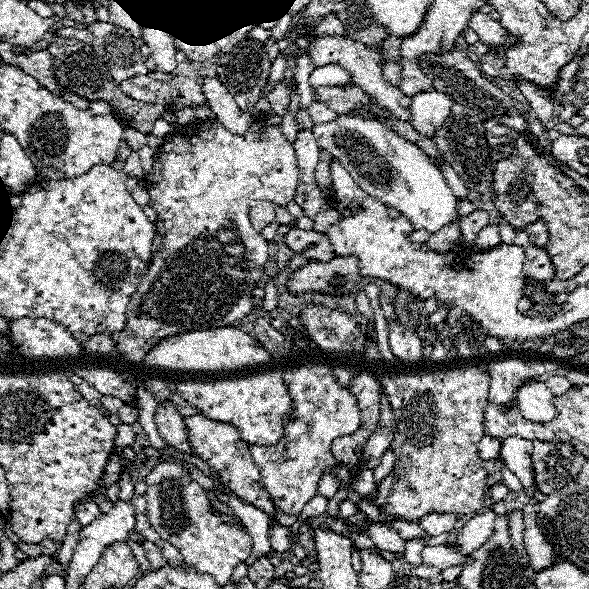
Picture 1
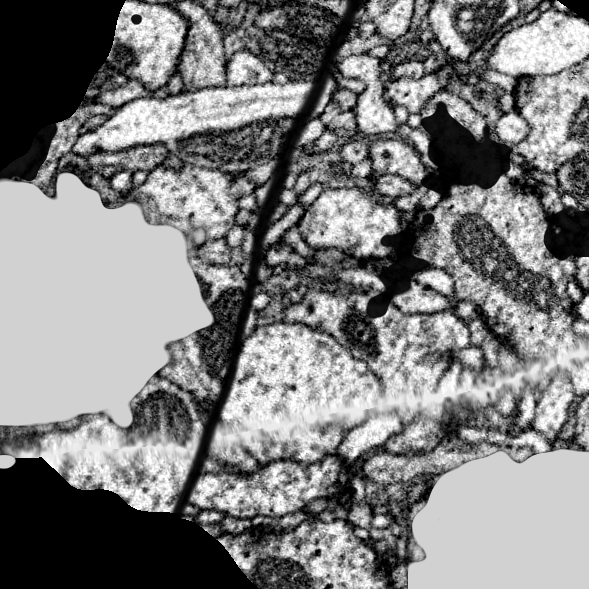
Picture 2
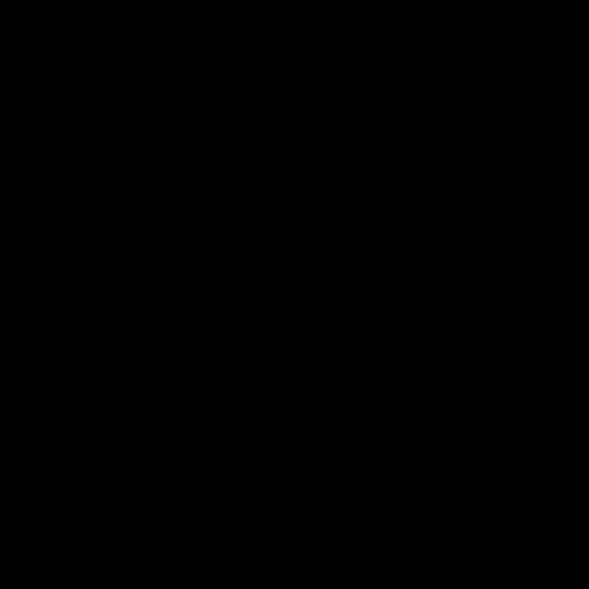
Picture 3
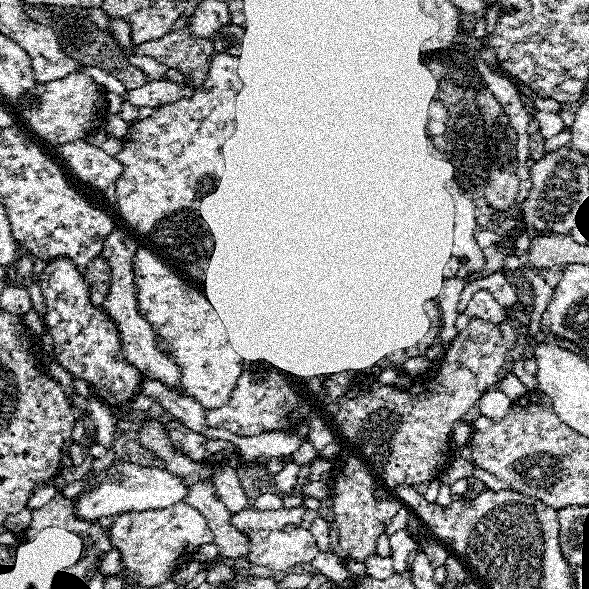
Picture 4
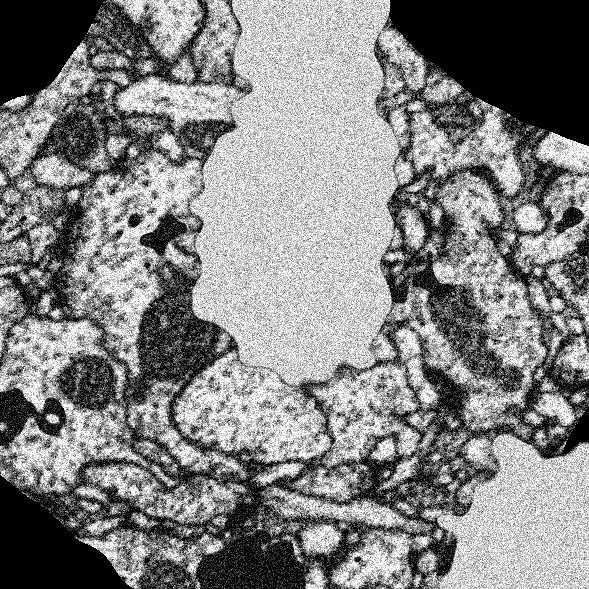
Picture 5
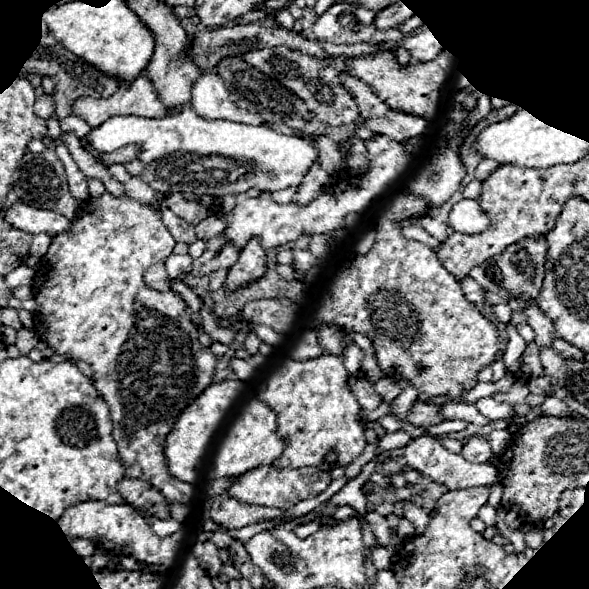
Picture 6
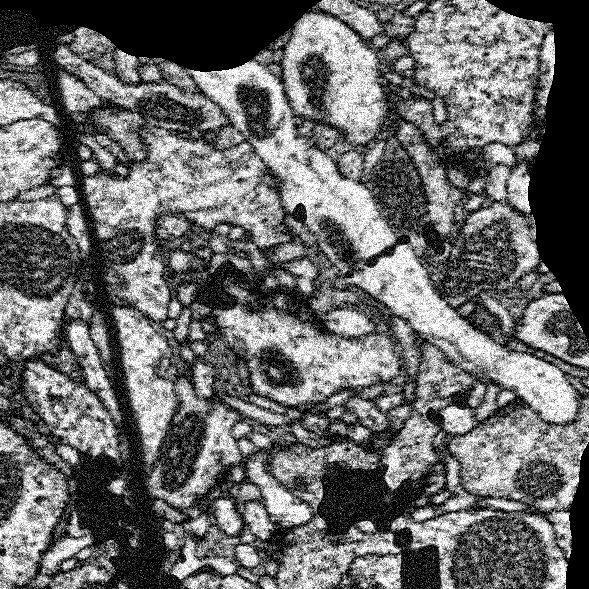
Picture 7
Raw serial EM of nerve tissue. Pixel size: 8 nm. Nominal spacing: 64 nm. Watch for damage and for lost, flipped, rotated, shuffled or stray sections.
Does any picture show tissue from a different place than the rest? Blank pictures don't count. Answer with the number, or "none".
none

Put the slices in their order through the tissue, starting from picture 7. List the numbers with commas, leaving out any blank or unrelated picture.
7, 4, 2, 5, 6, 1

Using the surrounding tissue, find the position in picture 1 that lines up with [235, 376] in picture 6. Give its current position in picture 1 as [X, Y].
[257, 336]

